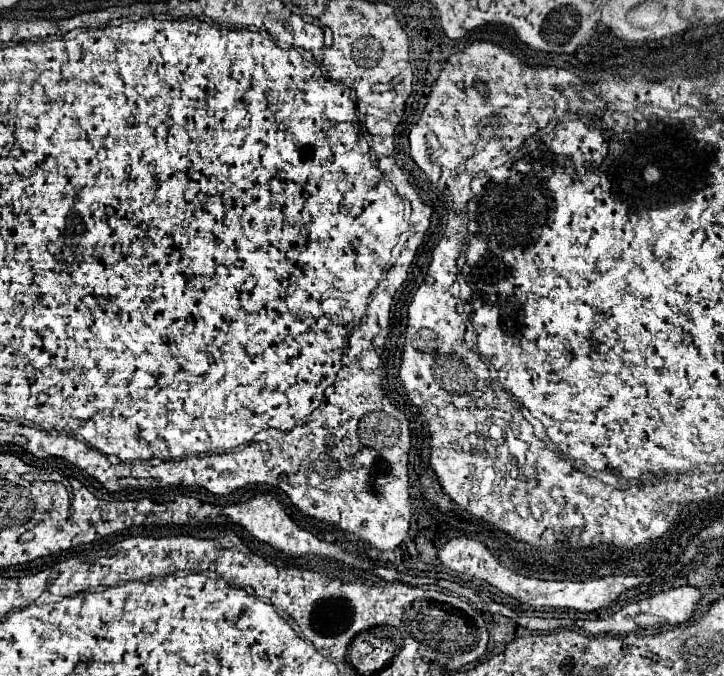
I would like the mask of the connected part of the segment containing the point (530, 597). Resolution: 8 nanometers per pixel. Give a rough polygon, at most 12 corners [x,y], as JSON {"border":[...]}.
{"border":[[475,539],[437,555],[453,571],[487,581],[533,607],[590,613],[649,577],[541,581],[503,567]]}

